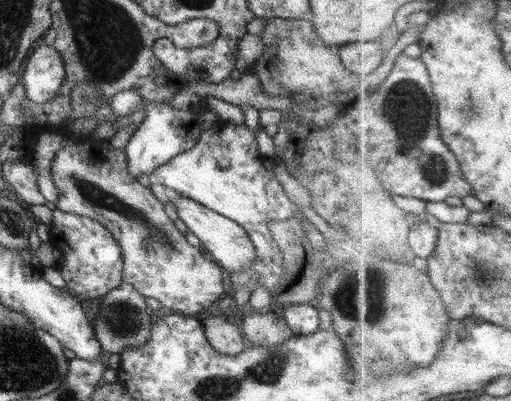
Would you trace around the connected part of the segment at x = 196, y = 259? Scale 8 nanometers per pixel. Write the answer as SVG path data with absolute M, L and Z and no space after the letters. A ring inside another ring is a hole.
M70 131L69 137L77 137L77 144L59 149L51 163L52 180L59 189L56 208L62 212L90 217L104 225L118 241L123 260L123 283L132 284L145 297L156 298L164 308L186 316L198 316L227 293L223 284L224 272L216 261L202 248L188 243L187 237L174 225L164 211L164 204L156 198L150 187L143 186L126 170L125 154L109 148L109 140L94 139L91 134L78 136Z

